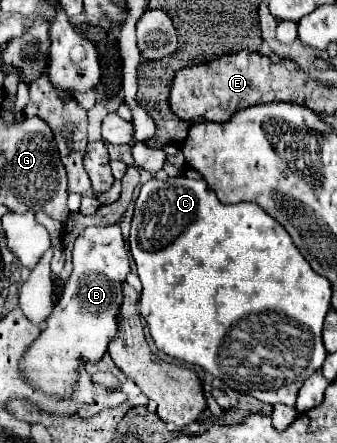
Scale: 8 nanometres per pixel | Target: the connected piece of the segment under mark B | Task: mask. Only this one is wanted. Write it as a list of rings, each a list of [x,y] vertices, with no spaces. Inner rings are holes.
[[[119,225],[89,227],[79,233],[73,249],[73,273],[65,281],[63,295],[47,317],[45,329],[21,361],[25,377],[35,387],[49,395],[69,397],[79,361],[97,361],[103,357],[107,343],[117,335],[117,313],[123,299],[121,283],[127,273],[129,259]]]

